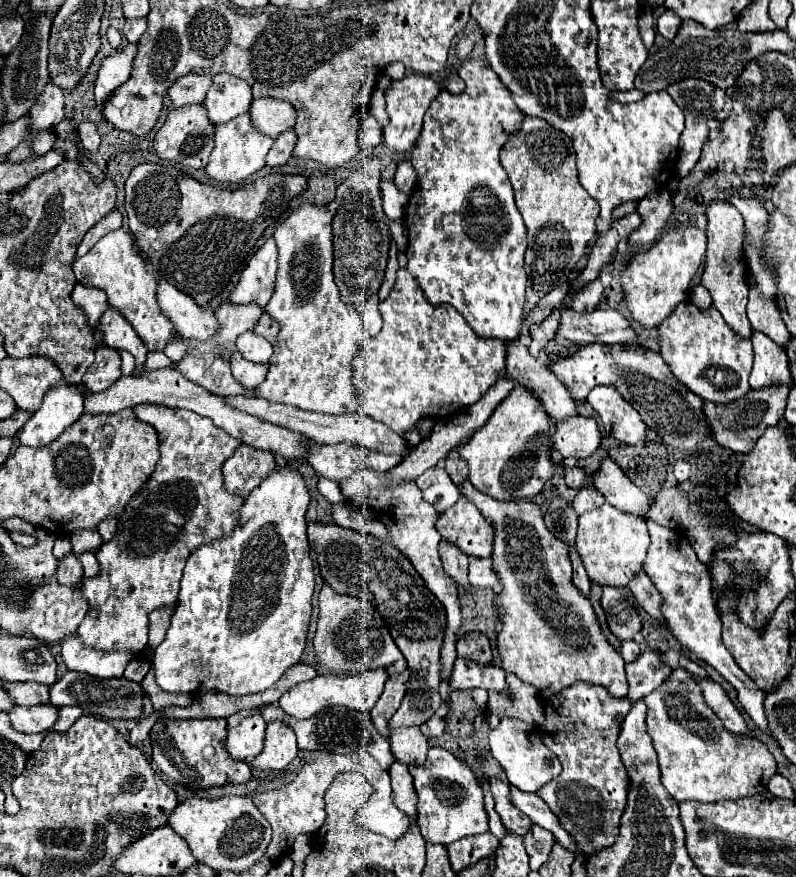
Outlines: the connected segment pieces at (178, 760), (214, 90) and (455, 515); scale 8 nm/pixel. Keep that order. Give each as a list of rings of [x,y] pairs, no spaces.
[[[168,719],[150,731],[152,759],[162,773],[174,773],[176,783],[206,789],[226,783],[246,783],[252,773],[244,761],[234,761],[226,751],[226,719]]]
[[[220,73],[214,77],[204,107],[208,111],[208,119],[214,125],[220,125],[220,123],[228,123],[230,119],[242,113],[248,113],[252,99],[254,99],[252,89],[244,79],[238,79],[228,73]]]
[[[460,495],[458,503],[444,511],[438,519],[438,531],[448,541],[456,543],[466,555],[490,557],[494,545],[494,525],[476,511],[476,507]]]

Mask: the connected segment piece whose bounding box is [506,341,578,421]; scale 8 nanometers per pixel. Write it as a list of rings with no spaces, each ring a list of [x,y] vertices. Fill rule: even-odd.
[[[508,341],[506,343],[508,347],[508,361],[506,361],[506,371],[508,371],[508,377],[518,381],[518,385],[524,385],[528,391],[532,391],[544,405],[544,411],[554,419],[570,419],[574,415],[578,415],[576,411],[576,401],[570,397],[568,389],[556,379],[556,375],[552,371],[548,371],[548,361],[544,359],[544,355],[538,355],[538,357],[532,357],[528,347],[524,347],[520,341]]]

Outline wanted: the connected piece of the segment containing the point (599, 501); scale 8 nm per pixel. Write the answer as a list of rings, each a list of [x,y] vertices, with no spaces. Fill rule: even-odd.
[[[586,485],[578,491],[576,499],[574,499],[574,509],[578,515],[586,513],[586,511],[592,511],[592,509],[598,509],[604,505],[604,495],[600,495],[600,491],[596,491],[594,485]]]

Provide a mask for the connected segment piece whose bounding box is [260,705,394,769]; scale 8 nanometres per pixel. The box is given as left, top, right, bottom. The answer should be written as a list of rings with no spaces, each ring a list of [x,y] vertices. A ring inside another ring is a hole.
[[[272,705],[260,709],[260,713],[268,723],[274,721],[274,719],[288,723],[298,737],[298,747],[304,749],[304,751],[330,751],[330,753],[344,755],[346,751],[354,751],[354,749],[364,747],[366,751],[370,751],[370,755],[374,755],[378,759],[378,763],[384,769],[388,769],[394,763],[392,753],[390,753],[390,743],[376,731],[368,713],[358,713],[358,711],[352,711],[348,707],[330,707],[330,709],[324,709],[324,711],[308,717],[308,719],[304,719],[304,721],[292,719],[290,715],[286,715],[280,709],[274,709]]]

